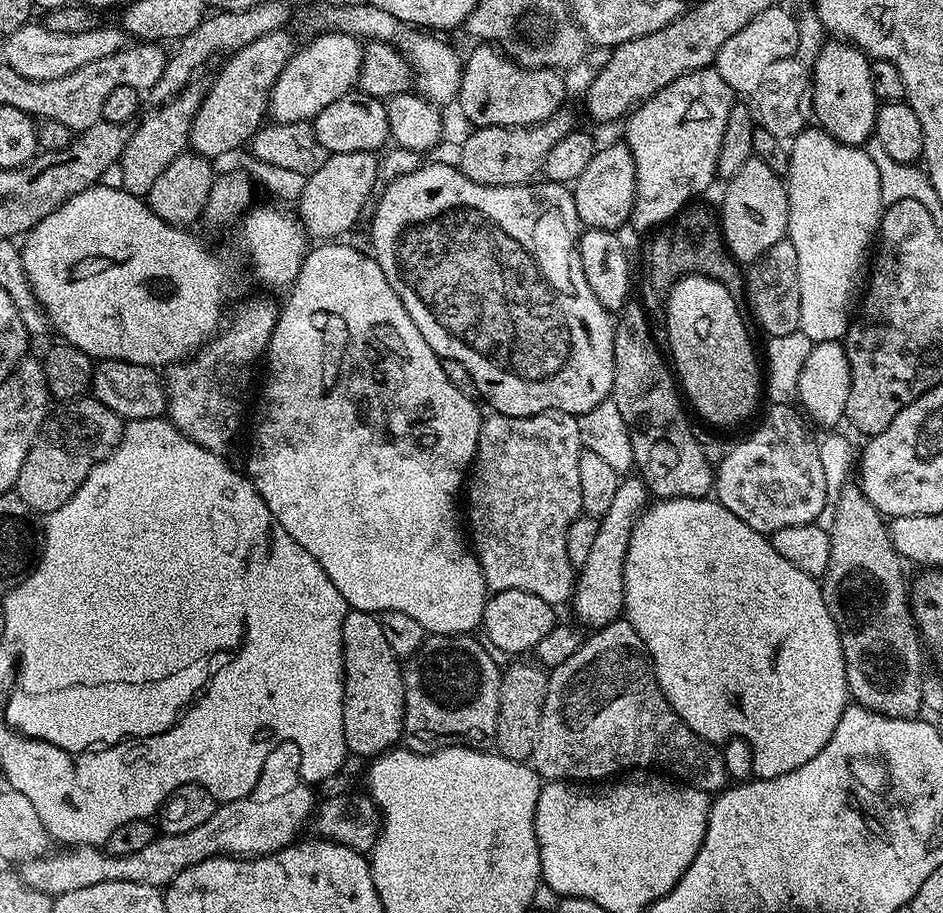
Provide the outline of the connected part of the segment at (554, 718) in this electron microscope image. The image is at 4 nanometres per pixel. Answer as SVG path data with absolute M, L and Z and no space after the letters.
M621 618L605 628L595 629L580 649L562 666L551 669L538 726L538 742L532 751L531 767L545 781L604 782L625 770L659 770L677 781L709 794L719 794L729 787L728 764L711 740L703 740L670 706L662 694L652 670L652 662L644 651L642 638Z

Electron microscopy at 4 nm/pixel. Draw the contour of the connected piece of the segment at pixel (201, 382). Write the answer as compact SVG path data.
M252 296L242 301L229 324L227 321L191 358L167 369L166 416L179 432L186 434L186 438L211 452L227 453L244 420L244 399L252 384L252 371L259 360L261 363L265 359L280 310L281 305L268 296Z

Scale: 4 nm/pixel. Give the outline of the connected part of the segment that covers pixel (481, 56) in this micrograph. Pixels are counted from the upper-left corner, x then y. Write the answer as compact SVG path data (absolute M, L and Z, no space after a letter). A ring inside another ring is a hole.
M488 42L475 46L477 48L463 61L458 97L460 112L472 128L531 128L565 107L564 80L559 71L524 68Z

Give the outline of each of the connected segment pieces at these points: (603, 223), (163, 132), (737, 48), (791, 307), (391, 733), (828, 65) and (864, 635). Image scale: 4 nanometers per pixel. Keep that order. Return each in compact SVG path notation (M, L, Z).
M627 143L608 144L597 147L586 165L586 170L574 182L572 197L578 210L578 218L585 229L601 228L607 232L620 230L632 218L632 207L636 201L636 171L634 158Z
M200 82L190 83L170 102L153 107L153 112L133 127L130 142L126 142L126 150L120 156L123 189L130 196L147 197L150 186L154 186L162 170L189 147L190 130L204 101L205 91L205 85Z
M773 6L762 10L762 14L758 18L754 18L754 22L750 22L750 26L738 30L738 34L733 34L722 45L722 50L718 50L716 55L714 67L718 74L722 74L726 86L730 86L733 93L752 92L752 94L756 94L763 86L766 70L774 62L795 57L799 42L799 26L796 24L793 13L789 9Z
M787 238L774 242L766 254L752 261L746 272L746 304L752 307L756 320L767 331L767 335L778 336L794 334L800 330L800 319L802 318L802 302L800 301L800 287L798 286L798 253Z
M350 610L342 622L342 642L344 643L344 701L342 702L344 741L353 757L382 756L397 747L404 734L404 673L401 661L394 654L394 650L390 650L390 642L386 642L379 615L375 612Z
M839 38L824 43L815 64L810 68L815 123L829 132L839 144L864 146L873 139L878 101L874 94L874 82L870 82L871 69L869 57L862 49Z
M849 482L844 485L842 491L835 493L831 512L832 524L830 523L828 534L830 562L826 566L826 574L822 577L822 587L826 610L830 610L840 631L849 697L863 708L880 712L890 718L911 720L919 717L924 708L925 649L916 626L916 617L912 615L910 584L907 579L904 581L905 561L896 553L886 518L873 506L870 498L866 498L859 483Z

